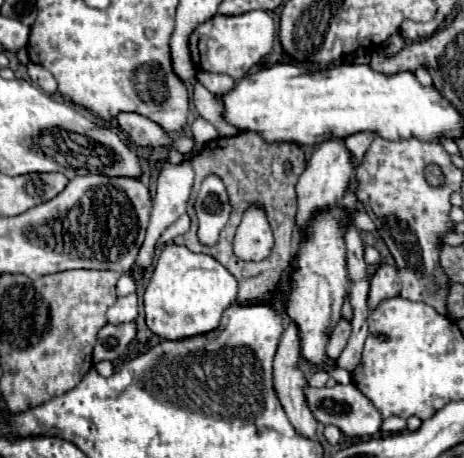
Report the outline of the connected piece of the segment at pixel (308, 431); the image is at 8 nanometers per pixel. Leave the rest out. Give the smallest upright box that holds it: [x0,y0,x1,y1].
[274,322,318,438]

